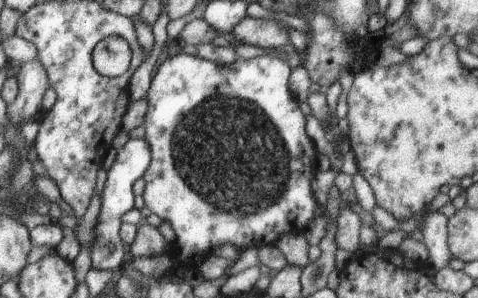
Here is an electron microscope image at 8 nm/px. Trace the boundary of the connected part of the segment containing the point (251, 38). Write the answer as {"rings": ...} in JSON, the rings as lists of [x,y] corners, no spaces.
{"rings":[[[249,16],[236,25],[231,34],[243,44],[258,46],[261,49],[275,48],[281,51],[289,41],[289,33],[283,23]]]}

